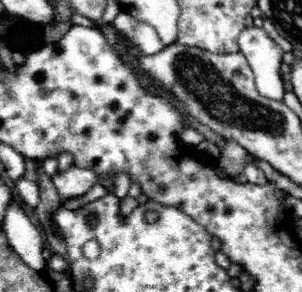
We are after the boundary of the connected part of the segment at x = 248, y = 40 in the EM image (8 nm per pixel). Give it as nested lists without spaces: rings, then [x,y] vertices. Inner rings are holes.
[[[246,28],[240,38],[240,52],[246,56],[250,68],[256,76],[256,88],[264,98],[280,100],[284,98],[284,86],[280,78],[282,48],[264,32],[264,28]]]

